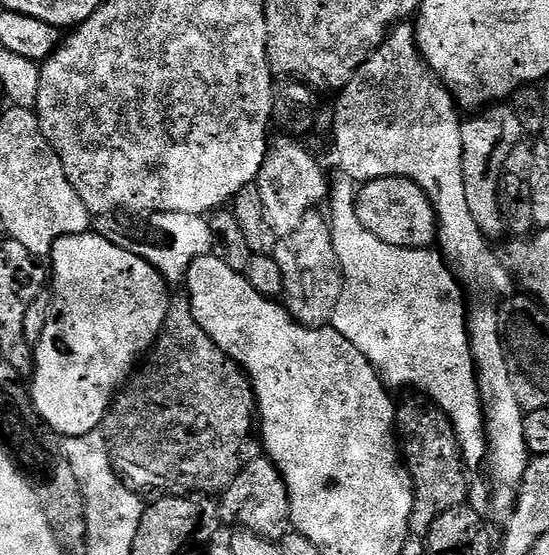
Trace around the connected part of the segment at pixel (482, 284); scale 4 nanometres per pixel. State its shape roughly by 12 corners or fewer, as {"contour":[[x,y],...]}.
{"contour":[[398,25],[336,96],[337,167],[415,181],[467,300],[491,507],[531,456],[501,343],[510,268],[463,189],[462,116]]}

